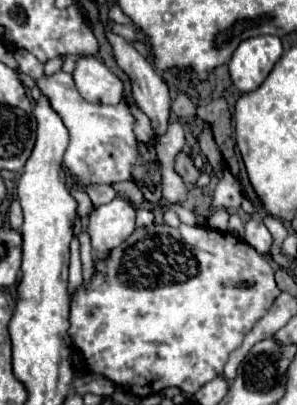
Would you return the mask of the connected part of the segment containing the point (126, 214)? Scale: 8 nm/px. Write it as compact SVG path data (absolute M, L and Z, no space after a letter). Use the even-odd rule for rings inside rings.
M117 196L113 202L99 206L87 224L87 234L95 252L95 262L109 258L111 250L117 248L135 230L135 208Z

